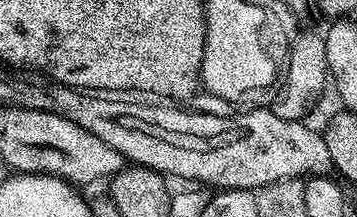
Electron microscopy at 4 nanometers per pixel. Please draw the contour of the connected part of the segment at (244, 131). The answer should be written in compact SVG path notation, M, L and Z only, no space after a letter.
M51 79L43 83L45 85L40 85L36 89L36 101L28 96L23 98L23 108L36 108L38 111L62 115L88 133L98 135L102 143L114 147L114 151L121 153L125 162L144 165L147 169L154 169L157 173L165 174L169 178L181 177L184 180L181 182L184 183L199 183L201 186L215 187L217 190L251 189L255 191L275 181L284 181L287 177L297 179L304 179L309 175L323 177L332 169L330 151L326 151L326 143L319 132L310 130L304 125L303 120L280 119L268 107L259 107L248 114L237 112L230 117L219 117L187 111L182 107L167 109L168 105L164 103L139 105L136 101L115 101L117 99L115 96L71 89L70 86L57 84Z

